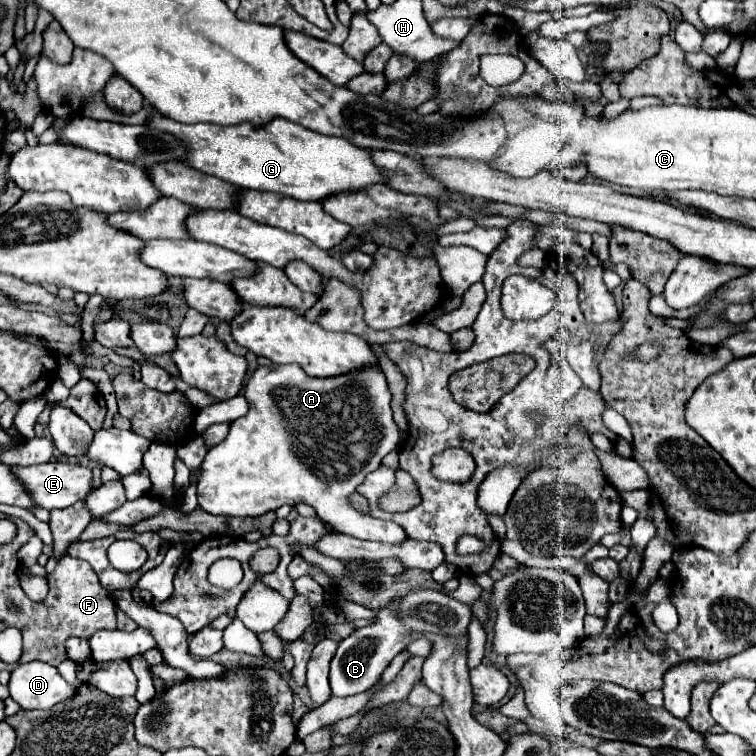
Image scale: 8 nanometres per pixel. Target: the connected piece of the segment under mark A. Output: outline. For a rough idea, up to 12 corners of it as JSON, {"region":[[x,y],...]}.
{"region":[[257,367],[249,413],[207,451],[199,507],[307,503],[401,543],[351,507],[397,449],[383,371]]}

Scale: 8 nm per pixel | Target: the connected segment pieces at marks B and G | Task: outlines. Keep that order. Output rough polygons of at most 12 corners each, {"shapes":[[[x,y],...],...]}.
{"shapes":[[[379,617],[339,643],[337,697],[367,691],[405,651],[409,621]],[[279,117],[145,125],[183,161],[301,201],[383,183],[367,151]]]}

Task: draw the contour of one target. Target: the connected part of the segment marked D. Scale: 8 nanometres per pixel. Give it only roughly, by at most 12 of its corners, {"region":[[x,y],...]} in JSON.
{"region":[[21,663],[9,695],[21,709],[49,709],[73,697],[97,669],[77,665],[76,686],[53,665]]}

